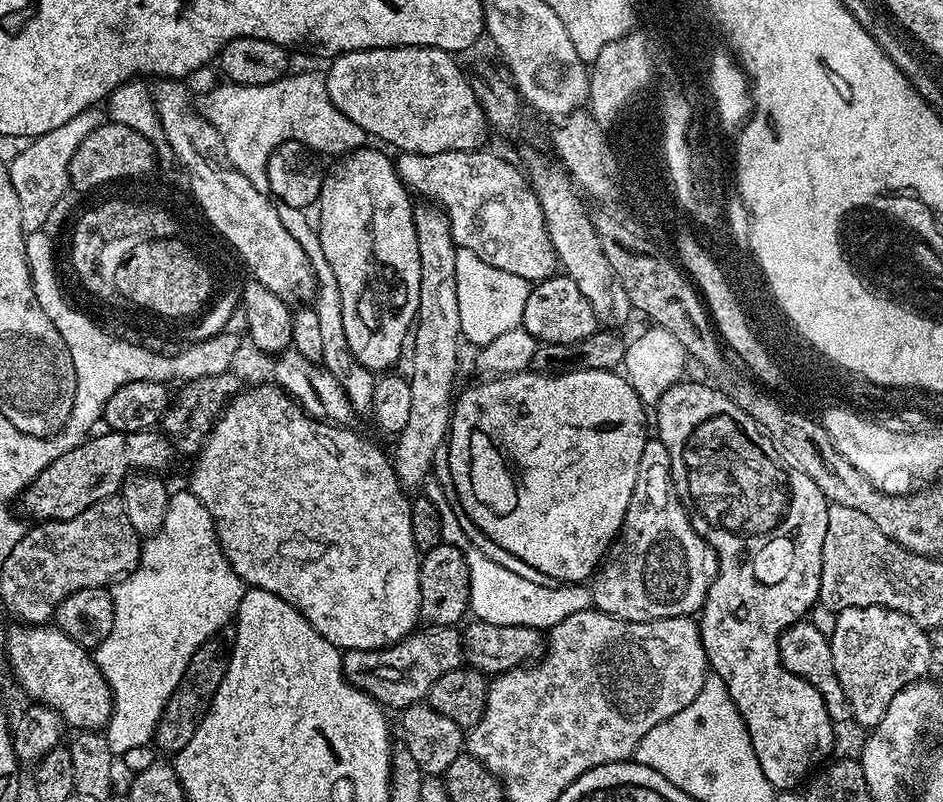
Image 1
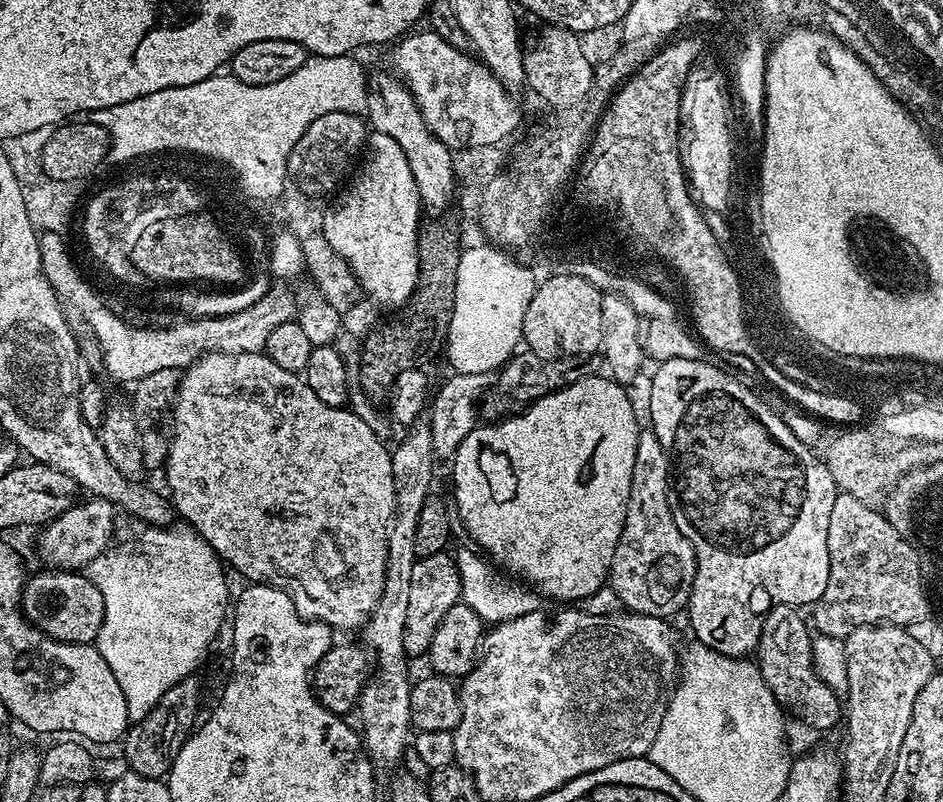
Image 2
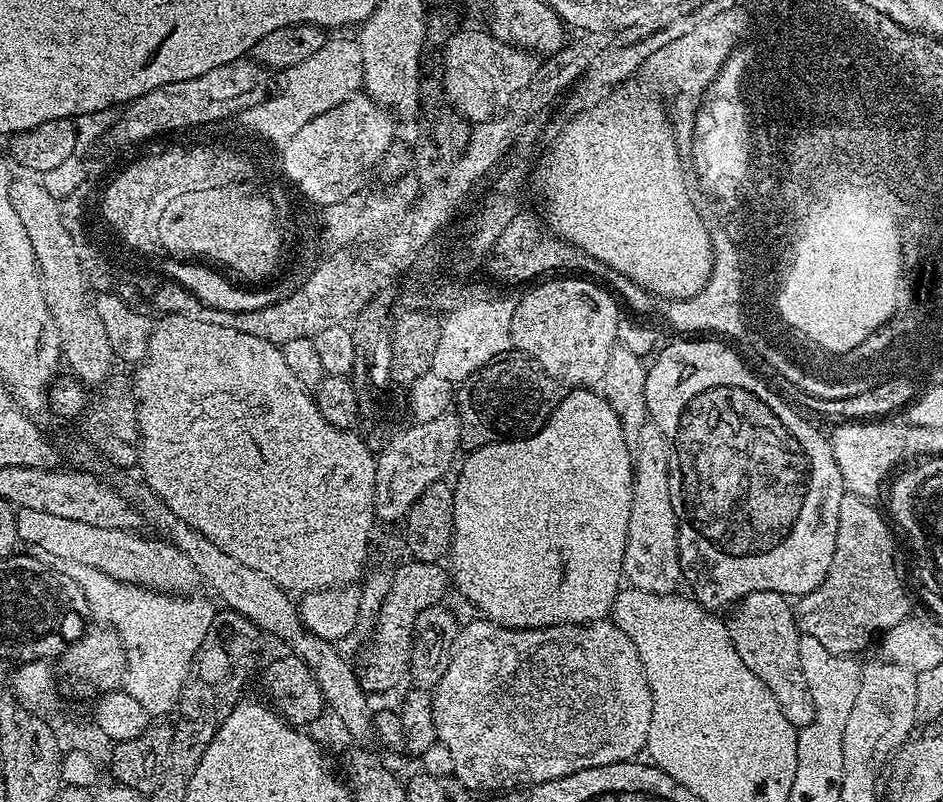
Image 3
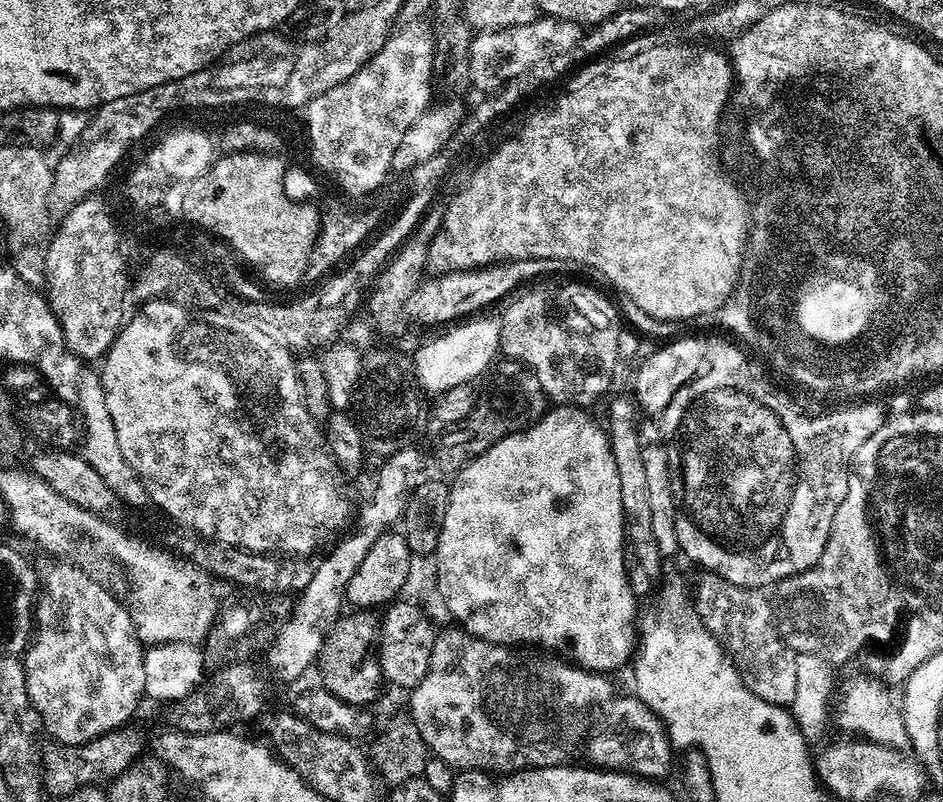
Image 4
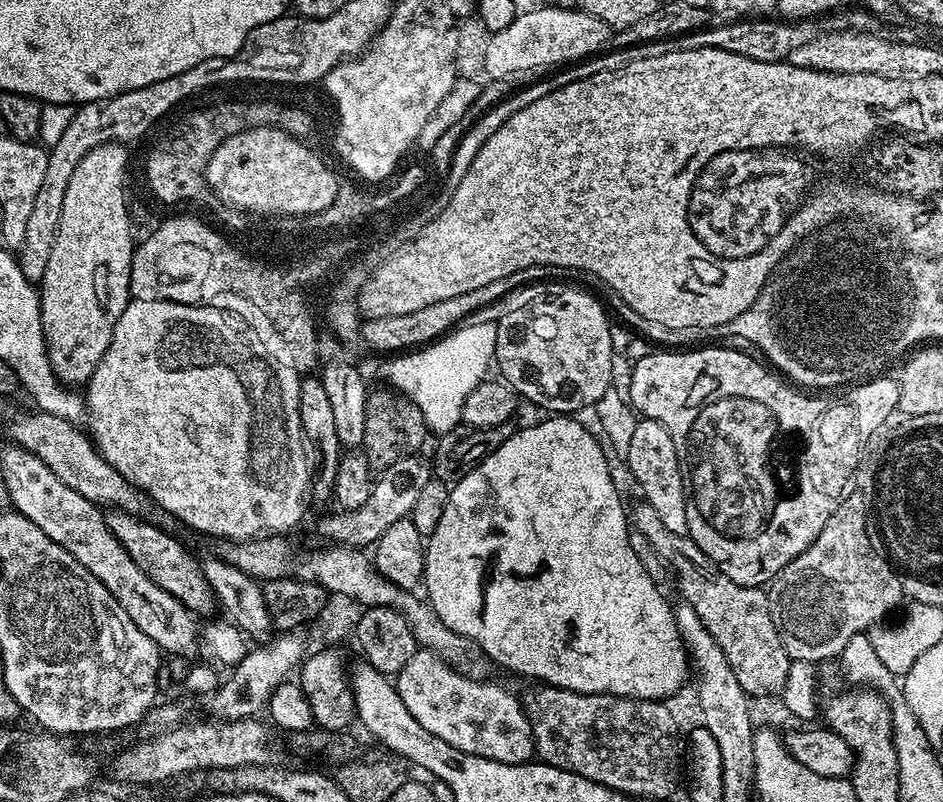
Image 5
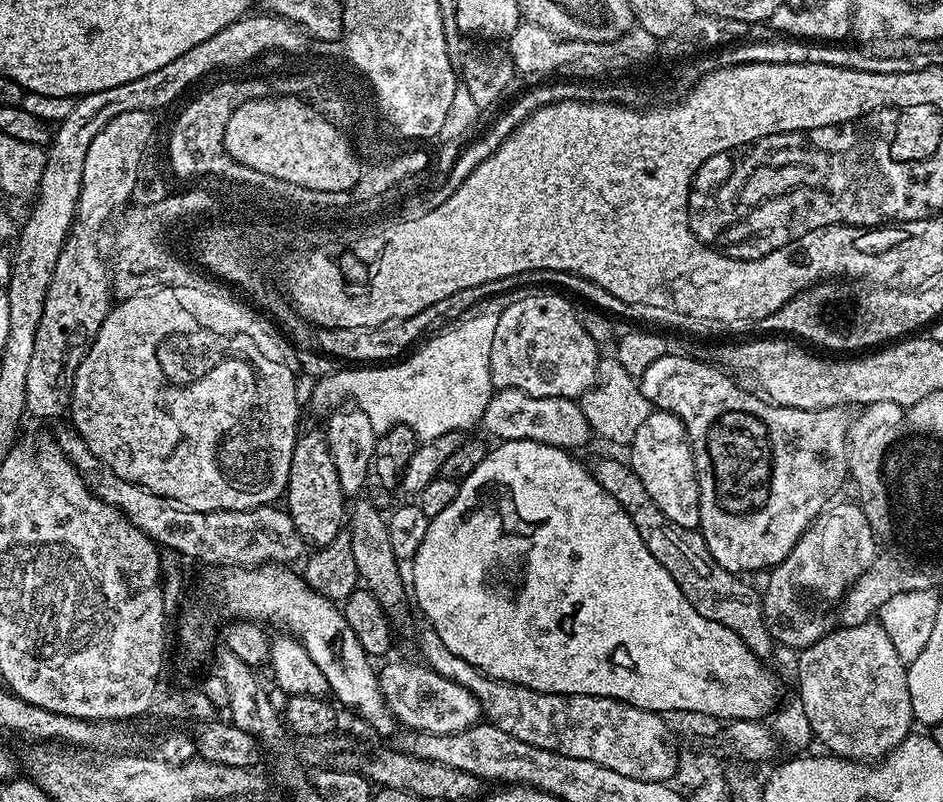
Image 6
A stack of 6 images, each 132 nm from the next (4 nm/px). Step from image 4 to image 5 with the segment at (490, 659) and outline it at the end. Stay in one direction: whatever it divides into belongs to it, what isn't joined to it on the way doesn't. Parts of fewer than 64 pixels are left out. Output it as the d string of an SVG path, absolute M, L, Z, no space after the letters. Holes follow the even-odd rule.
M417 647L414 658L410 658L410 662L406 662L406 666L402 666L402 670L394 677L398 698L402 698L406 710L410 710L417 722L426 726L426 730L430 730L430 734L438 734L442 742L450 742L450 746L458 746L458 750L466 750L466 754L507 764L527 764L534 756L532 724L522 707L521 697L507 692L502 685L495 684L494 681L492 678L485 681L473 680L453 667L441 653L421 647Z

